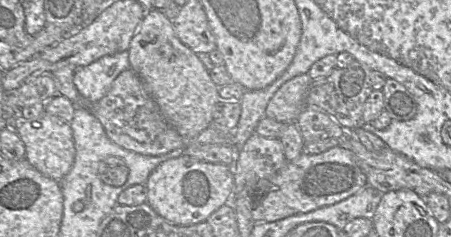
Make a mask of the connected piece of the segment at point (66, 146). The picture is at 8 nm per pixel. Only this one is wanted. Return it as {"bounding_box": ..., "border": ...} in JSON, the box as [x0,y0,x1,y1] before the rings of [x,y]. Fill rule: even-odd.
{"bounding_box":[16,111,75,181],"border":[[[45,111],[35,120],[16,120],[16,131],[24,143],[26,159],[41,174],[60,181],[71,170],[75,147],[70,123]]]}

